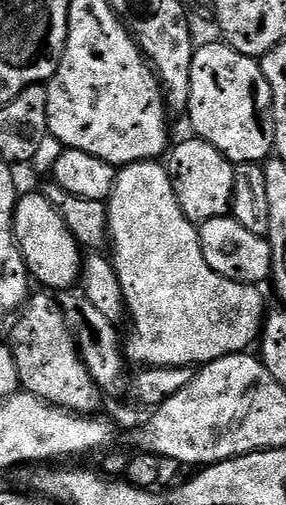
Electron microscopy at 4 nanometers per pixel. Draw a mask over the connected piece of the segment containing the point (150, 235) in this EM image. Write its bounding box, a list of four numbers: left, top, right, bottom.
[106,159,264,368]

